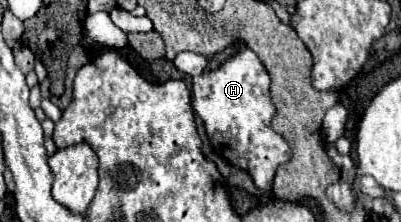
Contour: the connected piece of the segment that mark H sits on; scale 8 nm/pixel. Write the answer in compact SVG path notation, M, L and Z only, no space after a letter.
M246 48L238 52L236 56L232 56L228 62L224 62L218 70L206 72L202 76L194 76L192 78L192 108L202 118L208 138L212 138L216 150L224 156L224 160L228 160L232 166L246 170L260 190L270 190L274 184L276 170L282 164L290 162L292 150L286 138L274 132L270 126L272 118L276 116L276 104L270 96L270 74L266 66L262 64L262 60L256 56L256 52Z

